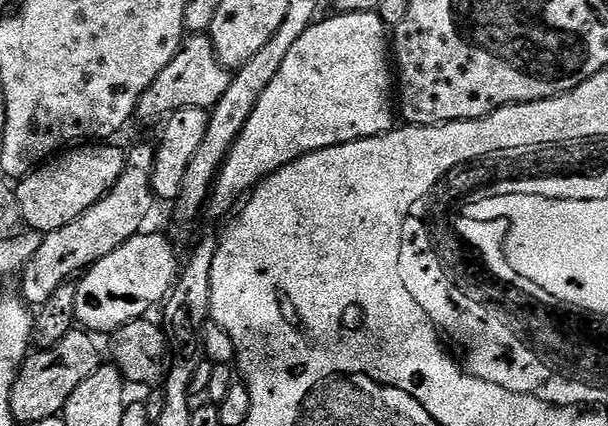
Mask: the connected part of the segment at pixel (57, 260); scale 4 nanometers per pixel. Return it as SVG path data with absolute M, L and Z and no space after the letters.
M154 146L130 148L127 151L125 169L121 173L121 177L117 177L113 189L106 191L77 221L43 235L41 249L37 249L37 253L33 253L33 257L26 263L21 272L21 280L23 279L21 295L28 304L40 305L45 303L49 297L53 296L53 293L56 293L59 286L66 284L71 279L70 275L76 274L75 276L78 276L97 261L101 261L101 257L109 257L109 253L113 253L113 249L125 245L125 241L129 241L144 230L143 222L151 215L151 203L156 202L156 197L151 191L154 168Z

